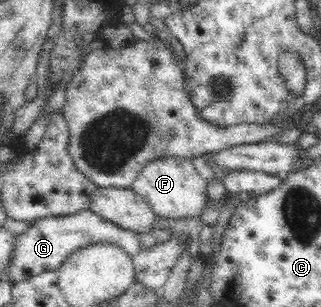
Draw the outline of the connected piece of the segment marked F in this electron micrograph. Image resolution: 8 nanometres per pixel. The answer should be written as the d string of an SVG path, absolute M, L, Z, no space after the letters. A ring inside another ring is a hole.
M161 158L145 166L130 187L153 211L153 217L165 218L175 222L182 219L202 221L205 208L211 198L207 193L207 182L198 174L191 161L179 161L177 158Z

